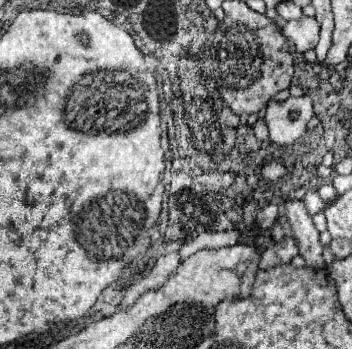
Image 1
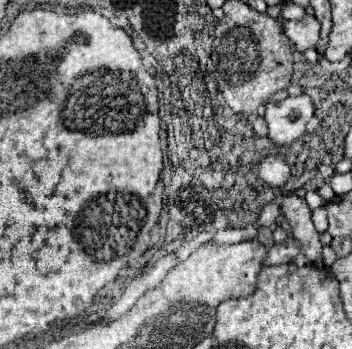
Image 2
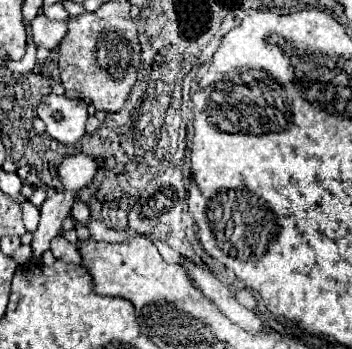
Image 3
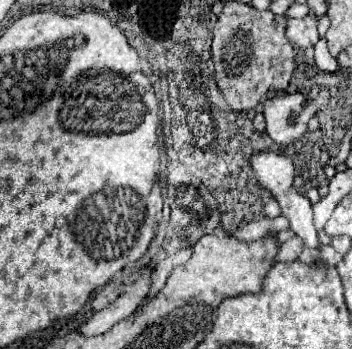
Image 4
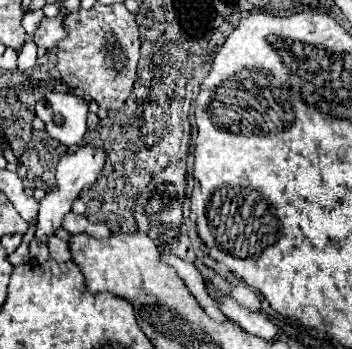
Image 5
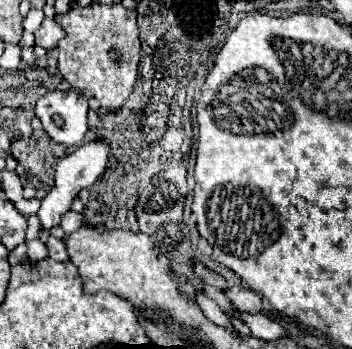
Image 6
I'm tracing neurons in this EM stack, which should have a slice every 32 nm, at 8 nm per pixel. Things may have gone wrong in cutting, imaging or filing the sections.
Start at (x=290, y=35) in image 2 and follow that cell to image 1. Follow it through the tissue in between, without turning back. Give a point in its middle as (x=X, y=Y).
(x=303, y=34)

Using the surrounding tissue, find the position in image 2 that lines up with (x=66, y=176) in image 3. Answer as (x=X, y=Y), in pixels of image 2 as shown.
(x=285, y=176)

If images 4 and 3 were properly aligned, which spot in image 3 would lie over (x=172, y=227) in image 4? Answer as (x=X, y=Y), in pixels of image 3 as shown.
(x=179, y=227)

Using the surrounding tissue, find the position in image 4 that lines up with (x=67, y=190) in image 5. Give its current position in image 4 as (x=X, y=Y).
(x=284, y=190)

